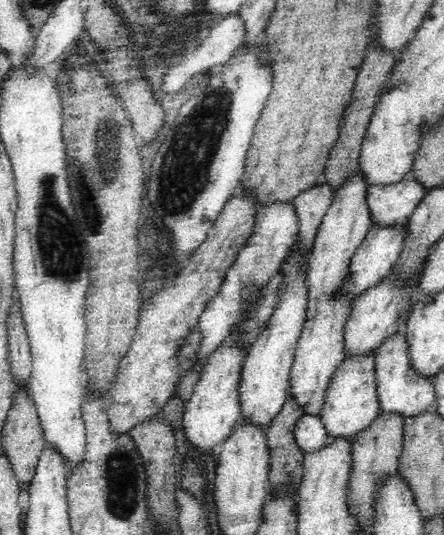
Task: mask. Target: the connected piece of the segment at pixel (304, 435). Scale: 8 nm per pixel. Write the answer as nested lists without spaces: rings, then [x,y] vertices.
[[[304,412],[296,422],[294,438],[303,452],[309,452],[324,447],[331,437],[328,436],[321,414]]]

